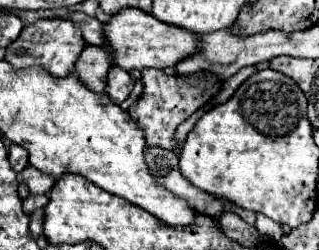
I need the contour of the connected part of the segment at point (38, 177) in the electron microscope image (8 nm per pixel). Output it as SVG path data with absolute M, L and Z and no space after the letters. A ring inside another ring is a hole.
M28 165L22 173L20 173L20 181L22 183L26 183L28 185L28 189L30 189L30 193L48 193L48 189L54 185L54 177L52 175L48 175L48 173L42 173L42 171L38 171L36 167L32 167L32 165Z

